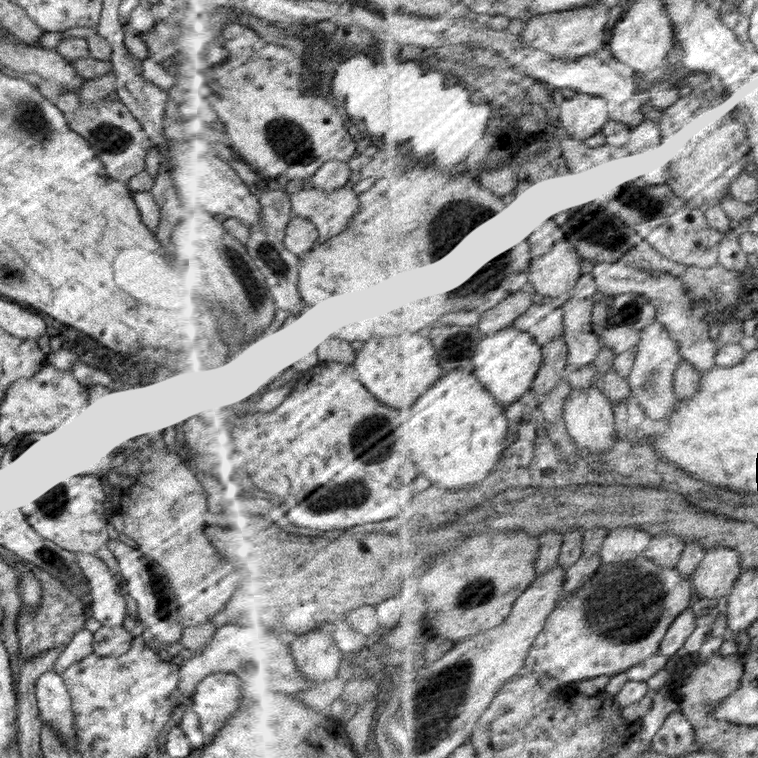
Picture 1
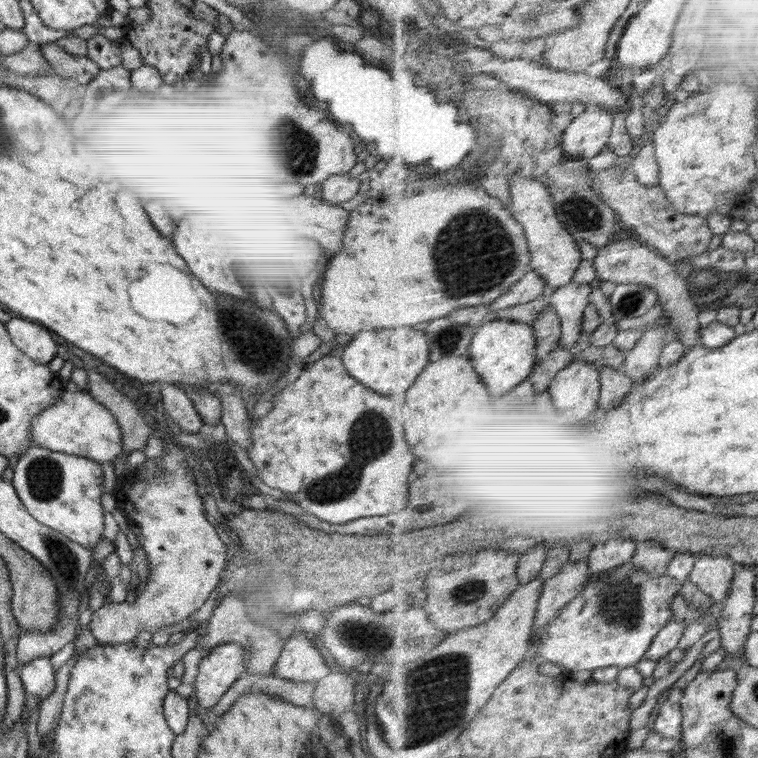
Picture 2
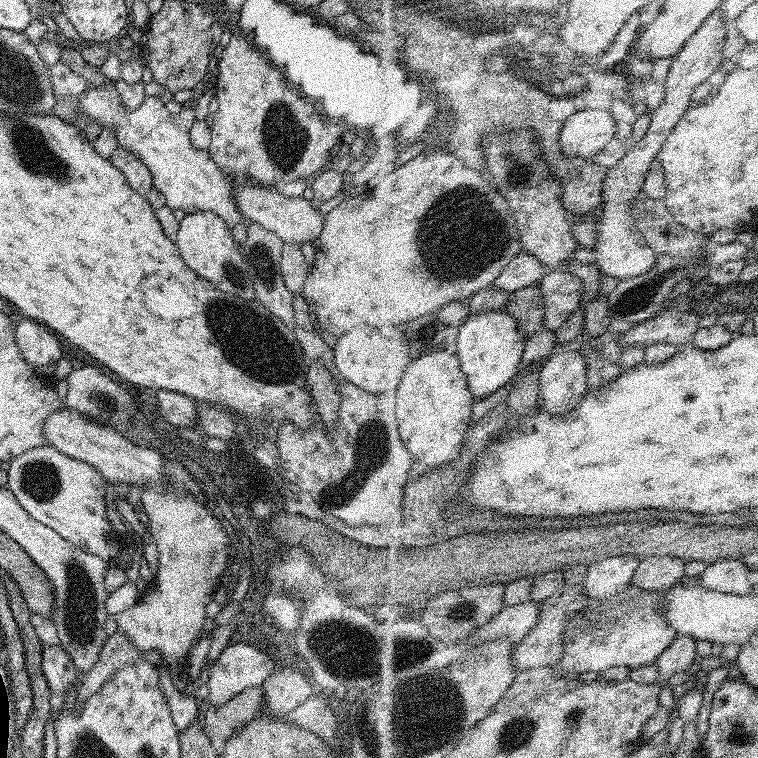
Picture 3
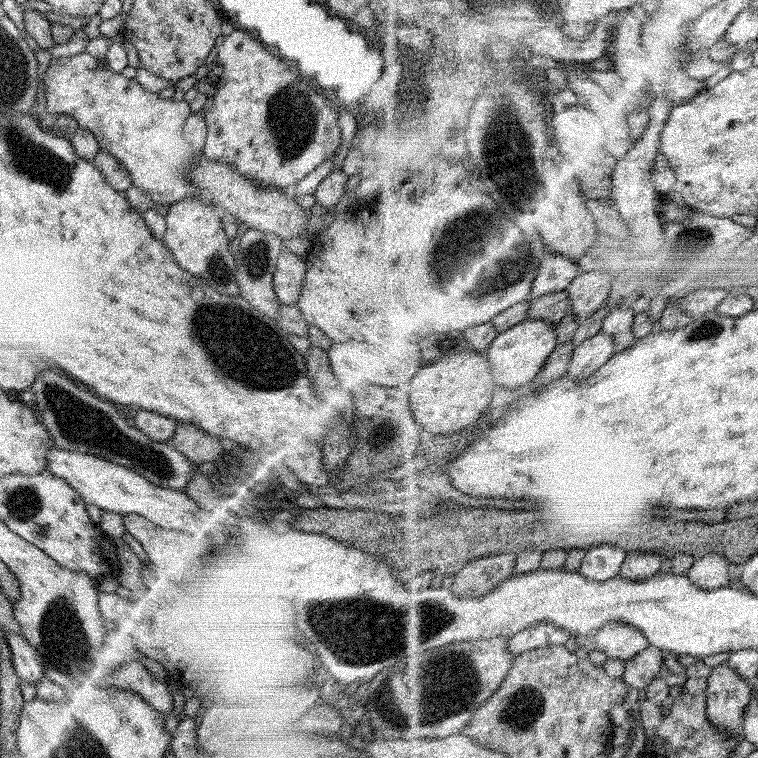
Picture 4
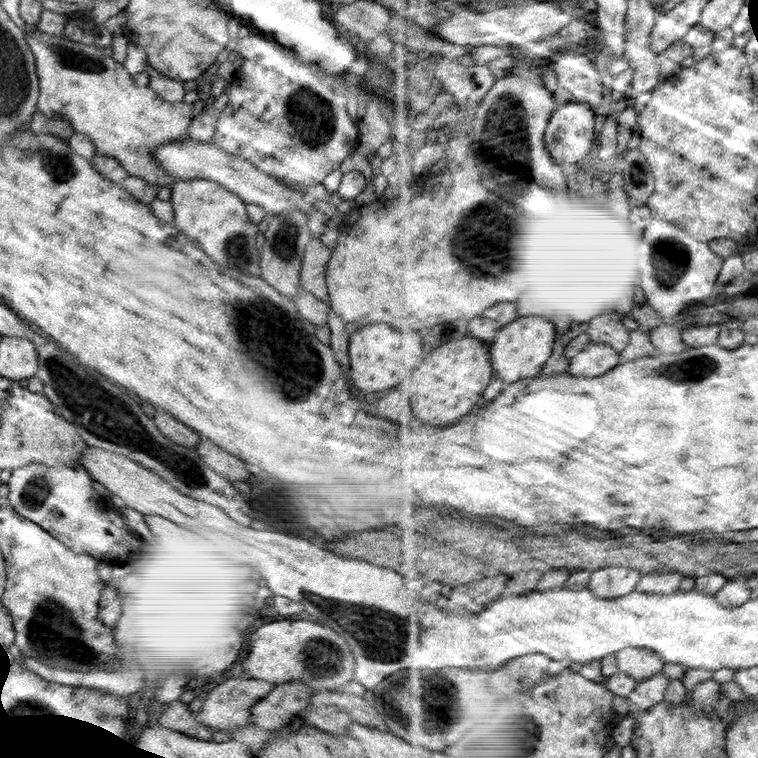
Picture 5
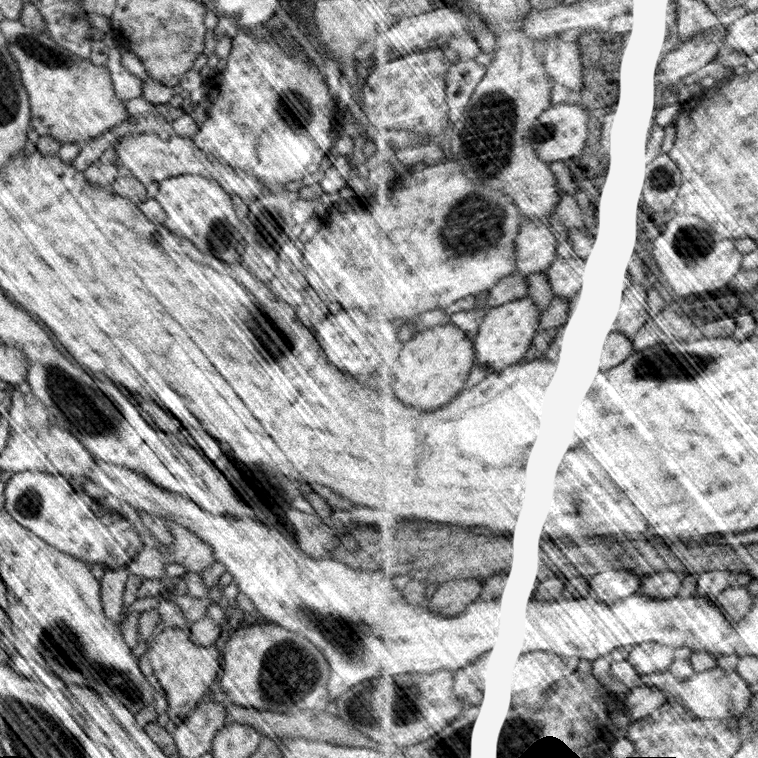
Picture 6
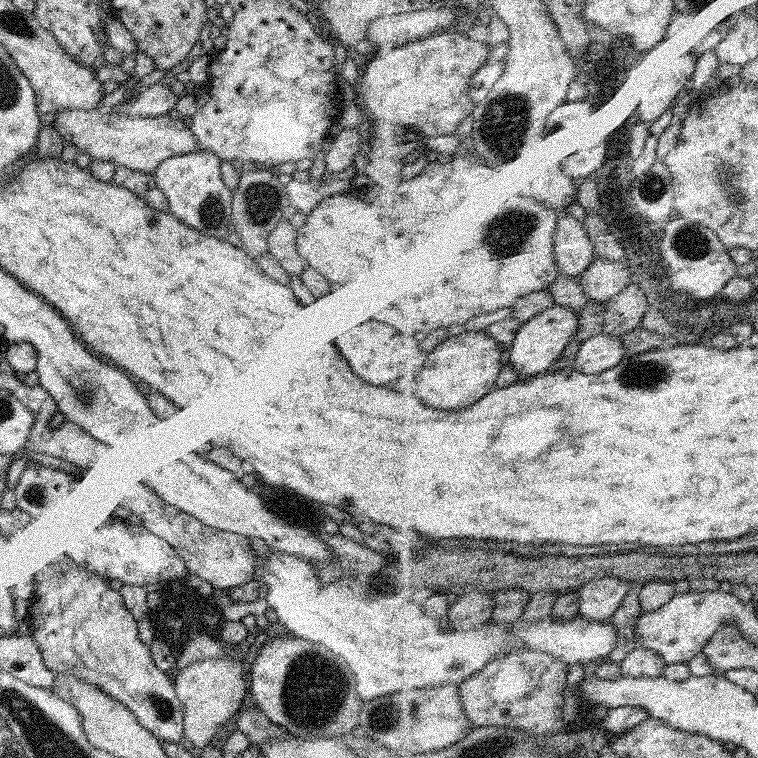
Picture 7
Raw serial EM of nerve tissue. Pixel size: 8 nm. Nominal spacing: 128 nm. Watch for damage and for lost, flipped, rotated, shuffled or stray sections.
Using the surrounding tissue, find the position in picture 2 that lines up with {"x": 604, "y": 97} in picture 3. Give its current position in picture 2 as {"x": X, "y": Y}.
{"x": 596, "y": 96}

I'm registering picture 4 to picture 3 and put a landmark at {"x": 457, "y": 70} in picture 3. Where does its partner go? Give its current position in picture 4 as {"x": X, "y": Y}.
{"x": 453, "y": 58}

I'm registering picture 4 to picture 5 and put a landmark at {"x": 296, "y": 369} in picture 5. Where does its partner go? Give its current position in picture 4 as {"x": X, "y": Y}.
{"x": 270, "y": 363}

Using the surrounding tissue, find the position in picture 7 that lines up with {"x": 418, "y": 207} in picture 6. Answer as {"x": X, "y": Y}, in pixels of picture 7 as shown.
{"x": 429, "y": 199}

